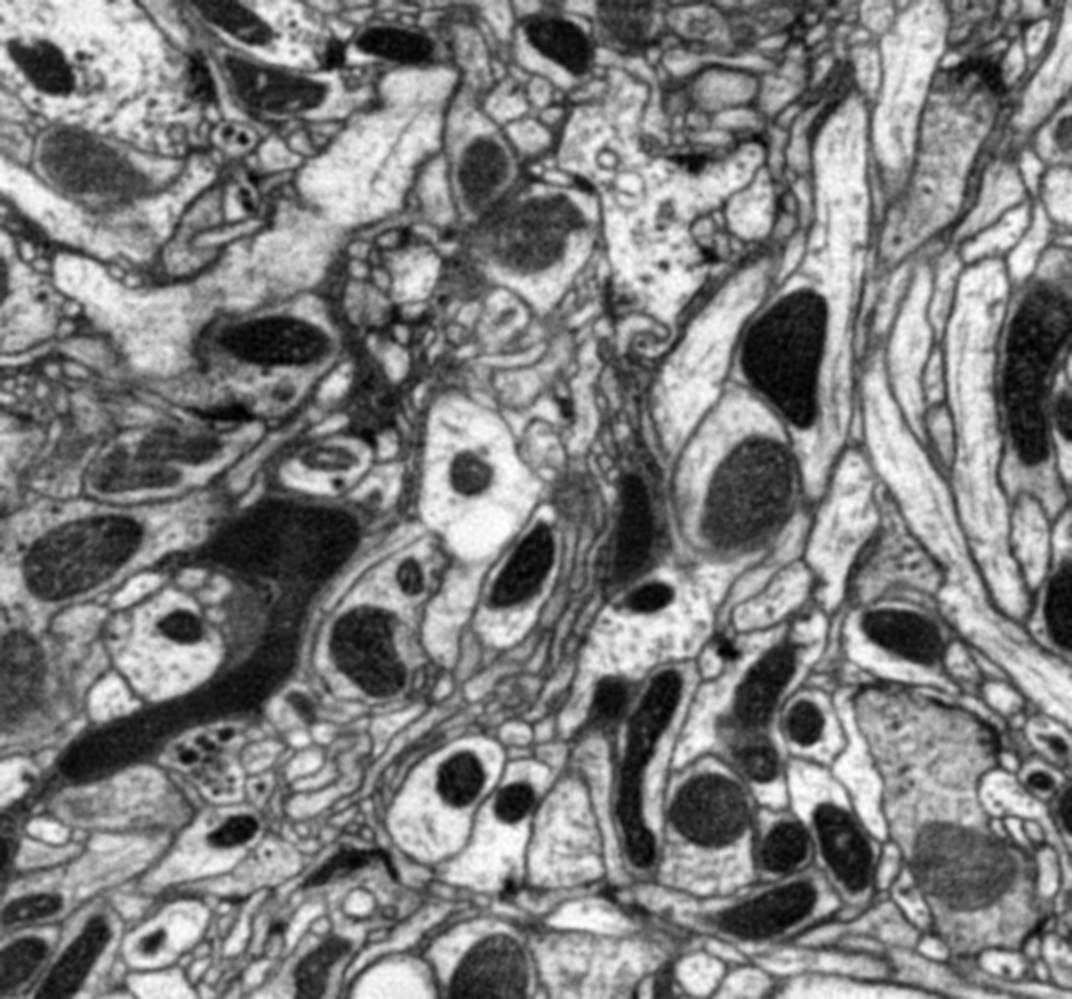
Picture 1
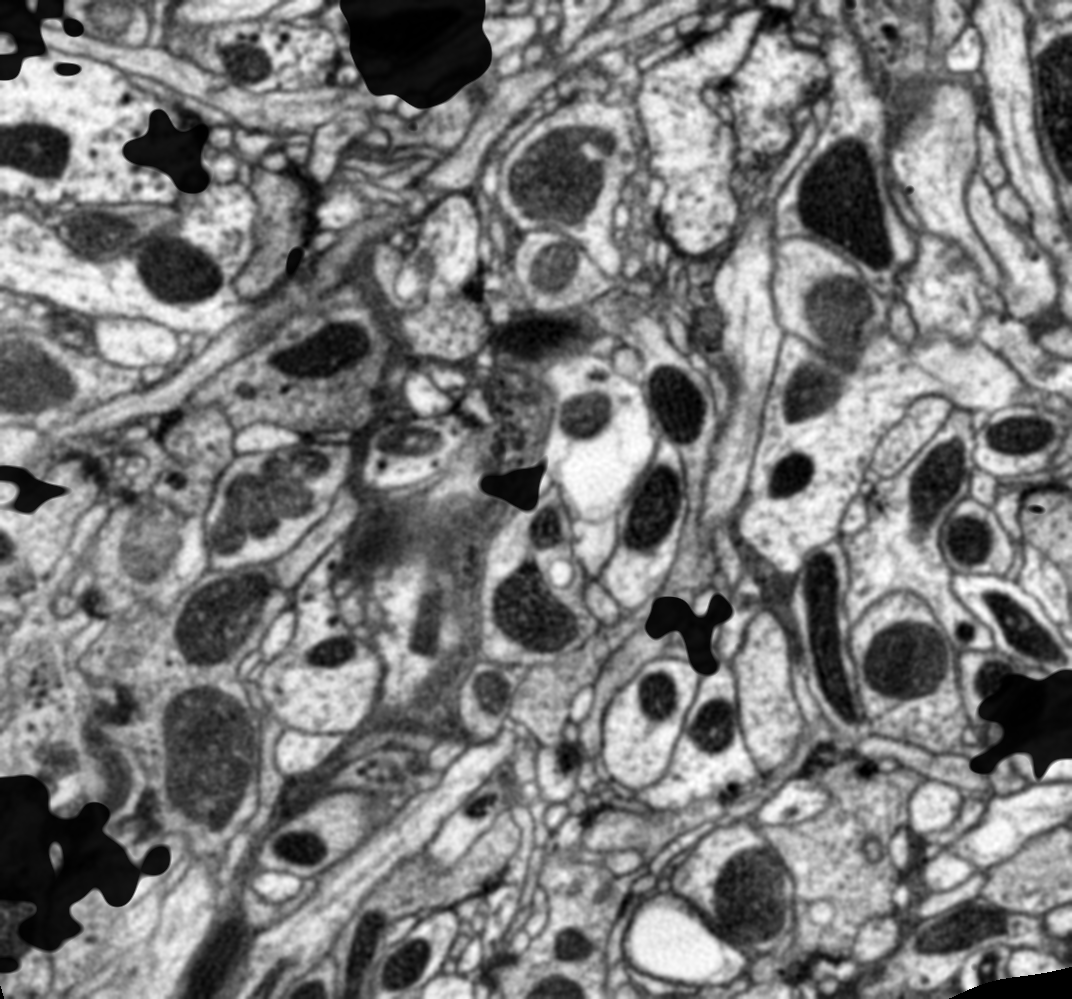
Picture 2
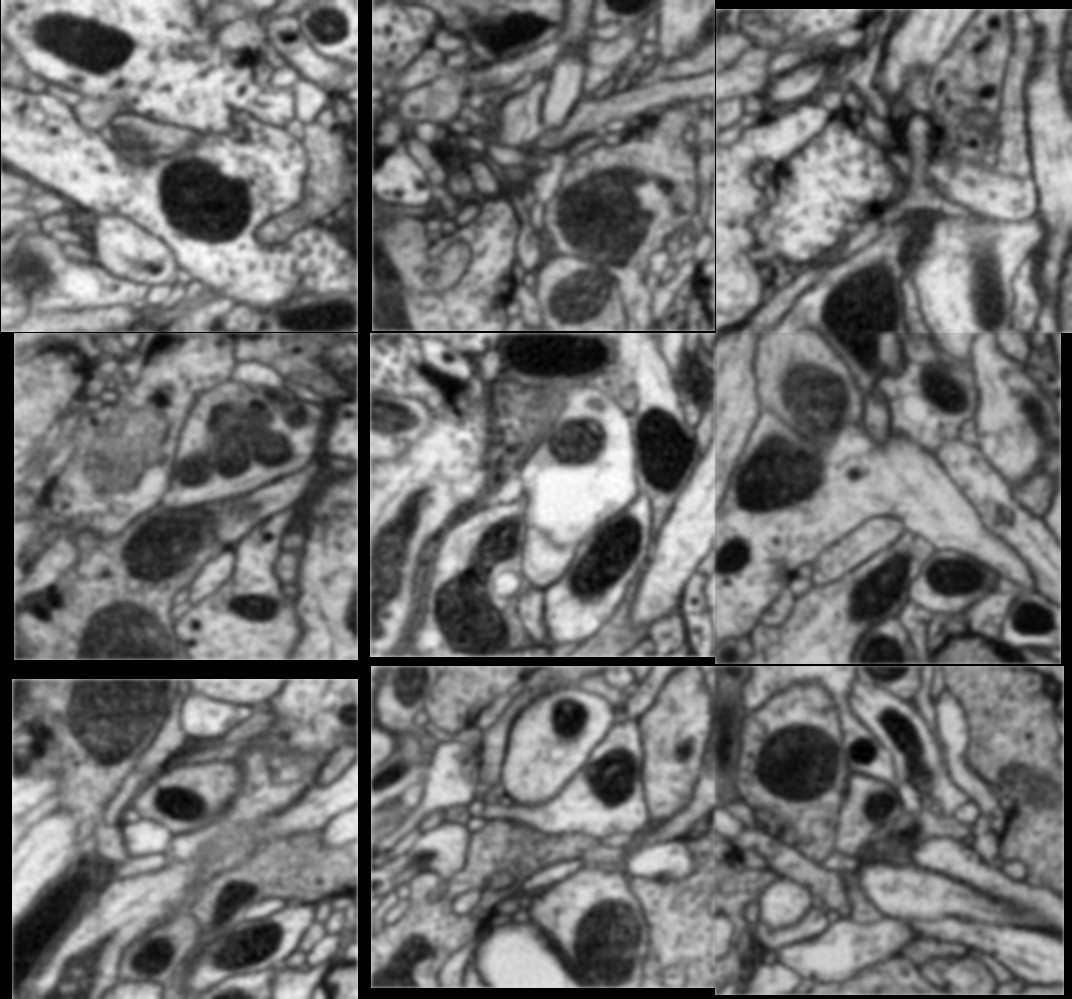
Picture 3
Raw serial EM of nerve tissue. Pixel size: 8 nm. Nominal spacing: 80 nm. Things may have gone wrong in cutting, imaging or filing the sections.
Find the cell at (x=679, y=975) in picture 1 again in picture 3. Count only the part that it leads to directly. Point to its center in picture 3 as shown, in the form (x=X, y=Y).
(x=786, y=903)

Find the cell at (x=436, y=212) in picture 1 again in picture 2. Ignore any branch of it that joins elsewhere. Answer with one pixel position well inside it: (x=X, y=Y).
(x=446, y=127)

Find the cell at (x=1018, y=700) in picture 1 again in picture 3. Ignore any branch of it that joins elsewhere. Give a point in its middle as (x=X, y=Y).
(x=1032, y=622)

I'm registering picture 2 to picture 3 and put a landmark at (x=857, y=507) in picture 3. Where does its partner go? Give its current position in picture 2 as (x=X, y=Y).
(x=901, y=395)

